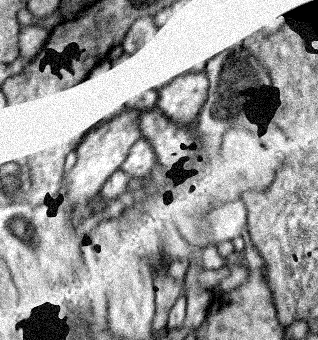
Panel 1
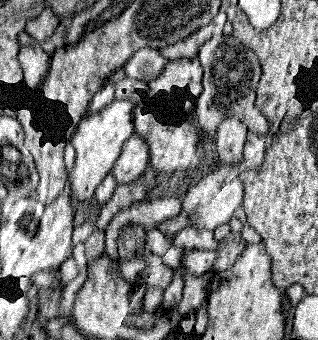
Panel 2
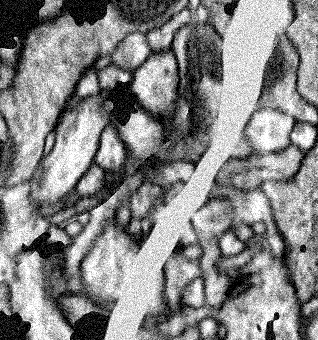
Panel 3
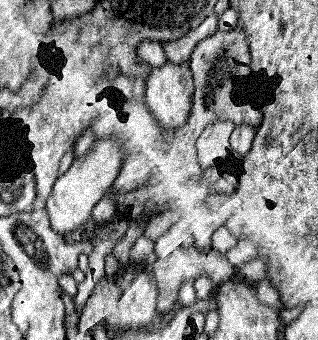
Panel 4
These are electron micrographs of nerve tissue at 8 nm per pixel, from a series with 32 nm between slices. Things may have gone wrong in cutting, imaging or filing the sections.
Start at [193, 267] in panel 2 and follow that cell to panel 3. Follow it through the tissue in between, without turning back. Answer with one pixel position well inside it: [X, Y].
[231, 263]

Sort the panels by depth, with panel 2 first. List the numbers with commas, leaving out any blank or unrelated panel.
2, 1, 3, 4

